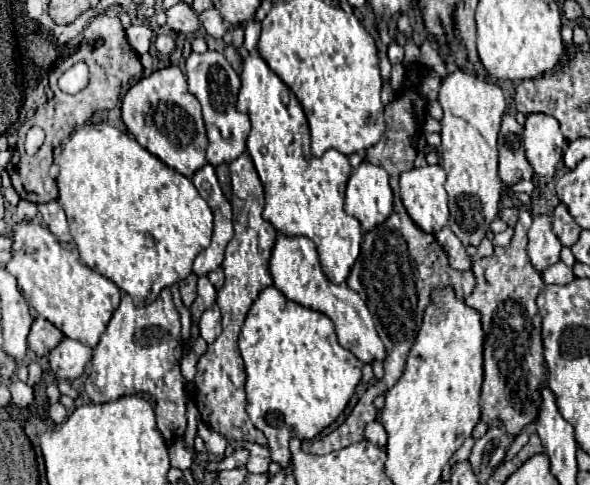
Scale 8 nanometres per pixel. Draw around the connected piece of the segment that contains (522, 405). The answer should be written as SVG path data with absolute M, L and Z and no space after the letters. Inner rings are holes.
M520 206L512 244L506 248L496 246L494 256L480 258L472 264L476 286L464 302L480 314L484 328L482 418L472 432L476 440L486 432L490 418L502 418L502 422L506 422L506 430L516 436L524 424L534 422L538 416L538 390L546 384L546 368L540 336L542 318L536 298L546 284L526 252L530 224L532 210L528 206Z

